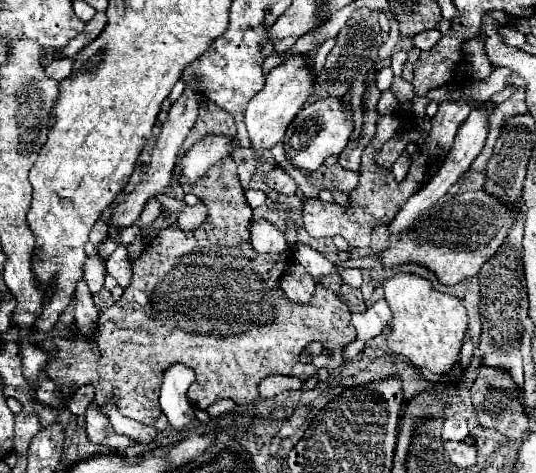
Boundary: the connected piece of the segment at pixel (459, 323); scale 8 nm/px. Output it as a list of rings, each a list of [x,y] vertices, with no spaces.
[[[398,272],[382,280],[384,298],[392,310],[392,332],[388,346],[392,352],[406,356],[418,368],[428,368],[434,374],[448,372],[456,362],[466,334],[466,308],[460,298],[444,294],[424,276]]]

